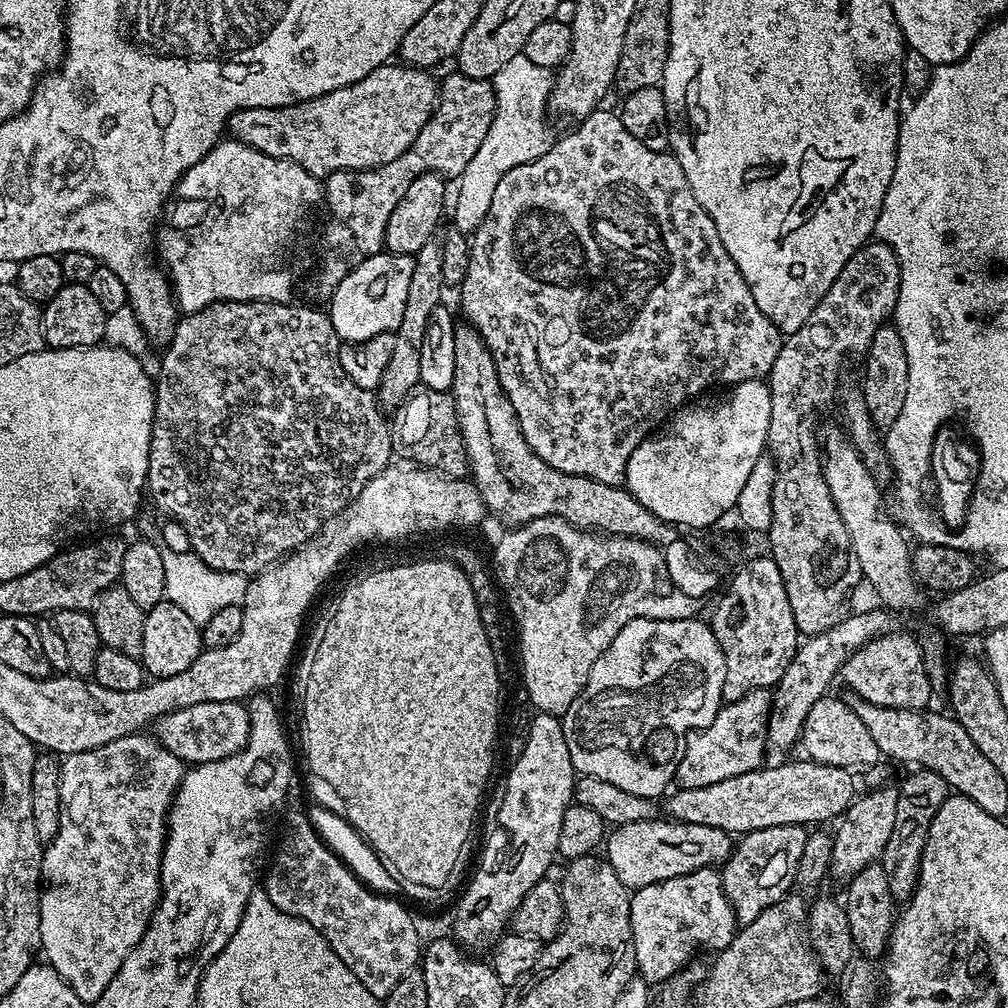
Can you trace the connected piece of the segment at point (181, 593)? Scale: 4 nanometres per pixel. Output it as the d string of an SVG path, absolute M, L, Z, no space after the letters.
M162 551L162 562L165 563L165 592L166 599L174 602L174 606L190 617L193 622L203 625L223 610L225 606L243 605L244 595L248 589L249 577L240 572L223 572L214 570L202 562L195 551L169 552Z

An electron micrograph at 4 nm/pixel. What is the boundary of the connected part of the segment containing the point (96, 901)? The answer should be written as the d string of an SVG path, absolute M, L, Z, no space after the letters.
M137 734L135 736L127 736L126 738L118 738L114 742L110 742L106 746L98 746L94 750L86 750L78 754L70 754L63 757L60 766L60 793L62 794L62 808L60 809L60 829L56 837L43 849L44 857L42 858L42 866L40 867L40 948L42 949L42 956L47 963L52 965L52 968L60 975L67 984L72 987L74 994L78 994L78 998L85 1006L91 1006L102 994L102 990L106 990L106 986L110 986L110 982L114 978L114 974L118 974L118 970L122 966L122 962L127 956L132 955L132 947L139 943L144 937L144 932L148 929L148 923L152 921L152 913L158 907L160 898L160 859L164 857L164 841L166 839L166 821L168 818L168 810L172 806L176 791L180 788L180 783L186 771L185 761L179 760L174 754L170 754L170 750L166 750L161 746L160 741L148 734Z

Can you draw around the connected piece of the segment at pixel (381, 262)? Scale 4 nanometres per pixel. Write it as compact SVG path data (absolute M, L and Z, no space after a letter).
M387 250L366 258L358 267L346 273L340 283L331 289L332 308L327 309L337 337L349 344L361 344L363 340L374 338L374 334L395 332L406 310L410 274L414 274L413 257L398 256Z

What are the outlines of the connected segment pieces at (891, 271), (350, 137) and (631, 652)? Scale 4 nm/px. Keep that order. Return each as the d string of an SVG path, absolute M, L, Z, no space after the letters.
M865 244L846 262L804 325L783 337L778 358L774 358L774 366L766 377L770 390L767 451L776 466L772 521L766 539L772 547L772 561L782 574L786 598L790 598L796 631L808 638L845 617L845 609L840 607L852 587L862 580L850 534L824 481L821 453L816 453L816 440L812 437L816 411L835 398L836 383L848 356L863 357L877 330L889 323L896 311L899 290L900 263L896 252L889 244Z
M387 62L366 74L366 78L318 98L281 108L243 108L238 114L238 139L241 144L248 144L274 158L298 162L302 170L317 178L327 178L335 172L360 172L363 168L377 168L401 156L431 118L438 103L438 84L428 76L431 75L425 69Z
M638 618L626 622L626 626L622 626L622 630L618 630L614 642L610 642L610 646L606 646L606 650L600 655L598 662L594 662L586 686L578 694L578 698L574 698L570 710L566 710L563 714L564 737L566 738L566 750L570 750L570 762L575 766L580 776L593 776L603 782L613 783L614 786L618 786L619 789L626 790L630 794L660 798L660 795L667 790L668 783L673 783L678 757L686 737L701 728L710 726L710 722L714 722L714 718L719 714L722 707L720 696L722 694L723 676L723 652L719 643L715 640L715 634L712 633L711 627L705 621L703 624L700 618L690 620Z

